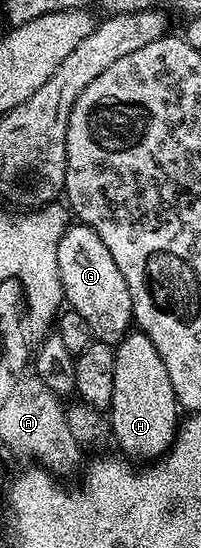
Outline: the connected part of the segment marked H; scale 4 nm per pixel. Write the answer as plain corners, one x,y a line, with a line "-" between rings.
131,329
113,348
112,401
108,408
110,433
123,456
154,461
166,454
180,426
178,398
156,345
140,330

